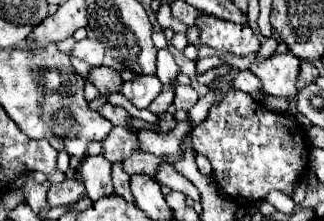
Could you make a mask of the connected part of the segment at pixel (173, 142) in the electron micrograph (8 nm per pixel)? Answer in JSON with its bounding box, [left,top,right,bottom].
[138,120,190,156]

